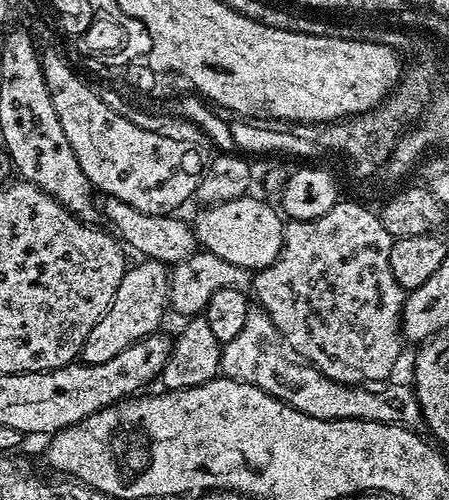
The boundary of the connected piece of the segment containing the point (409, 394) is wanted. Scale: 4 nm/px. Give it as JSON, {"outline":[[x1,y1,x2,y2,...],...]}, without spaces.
{"outline":[[260,307,250,308,243,331,239,331,235,339,224,342,220,372,236,381,251,383,275,399,286,401,291,407,303,411,303,415,311,415,315,419,361,419,410,427,420,426,423,421,417,394,408,384,381,383,376,387,362,387,327,379,327,375,319,372,314,365,295,356,281,338,275,323,271,323,265,310]]}

